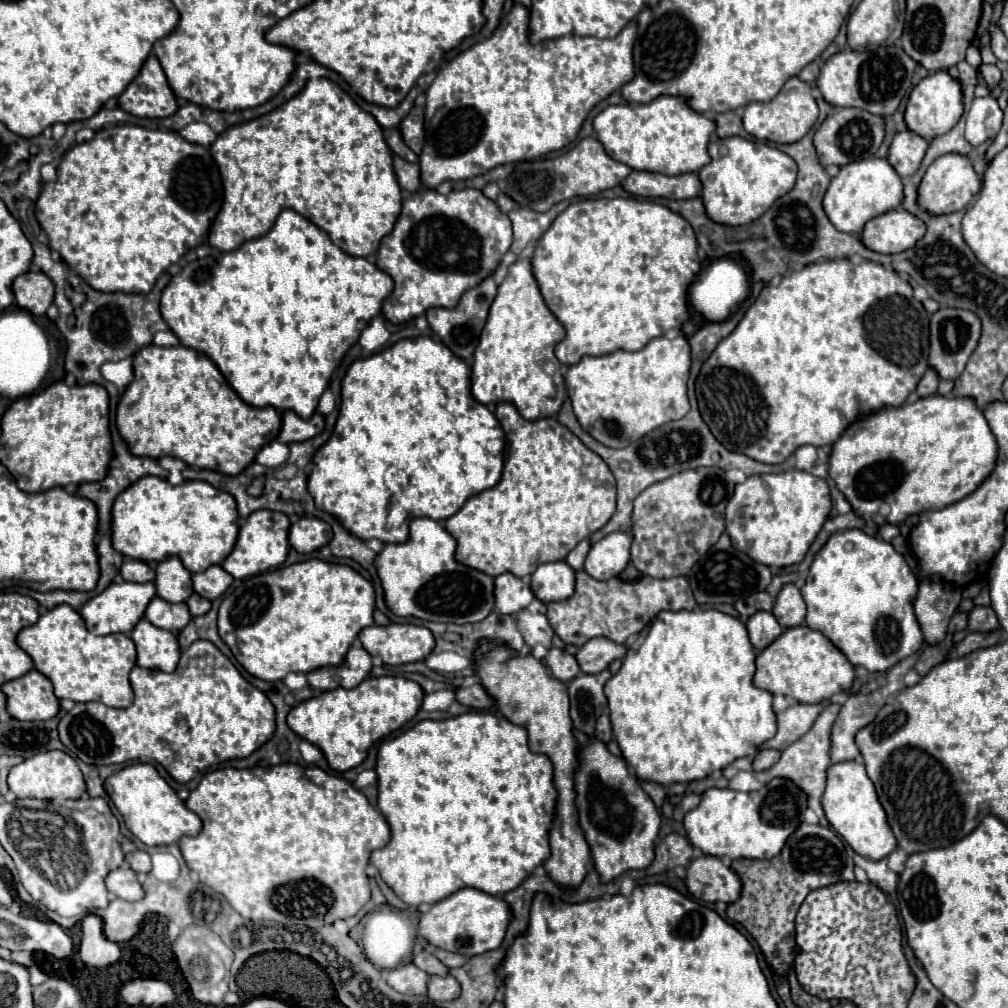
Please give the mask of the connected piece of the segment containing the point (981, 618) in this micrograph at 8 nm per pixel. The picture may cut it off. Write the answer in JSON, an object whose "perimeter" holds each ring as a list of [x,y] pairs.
{"perimeter":[[[977,606],[969,612],[969,632],[983,632],[983,634],[989,634],[989,632],[995,632],[999,626],[997,622],[997,616],[993,614],[993,610],[987,606]]]}

